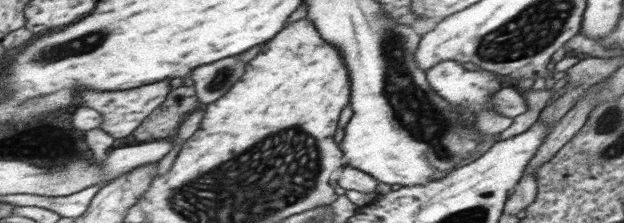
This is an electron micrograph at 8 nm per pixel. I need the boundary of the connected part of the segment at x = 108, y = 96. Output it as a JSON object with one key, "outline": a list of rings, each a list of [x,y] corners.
{"outline":[[[171,79],[165,81],[165,83],[153,83],[153,85],[147,85],[147,87],[137,87],[137,89],[131,89],[131,91],[109,91],[109,93],[83,91],[83,101],[85,101],[87,107],[101,111],[100,114],[105,117],[101,129],[113,138],[121,139],[134,134],[141,123],[163,106],[165,98],[172,91],[169,88],[170,81]]]}

